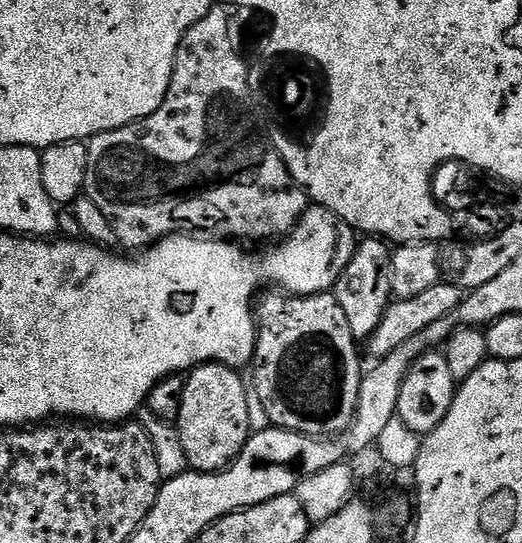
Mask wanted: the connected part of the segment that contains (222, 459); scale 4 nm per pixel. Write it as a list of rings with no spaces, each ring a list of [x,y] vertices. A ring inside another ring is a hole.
[[[204,363],[187,372],[178,430],[186,461],[194,471],[223,471],[246,445],[251,432],[241,372],[221,363]]]

